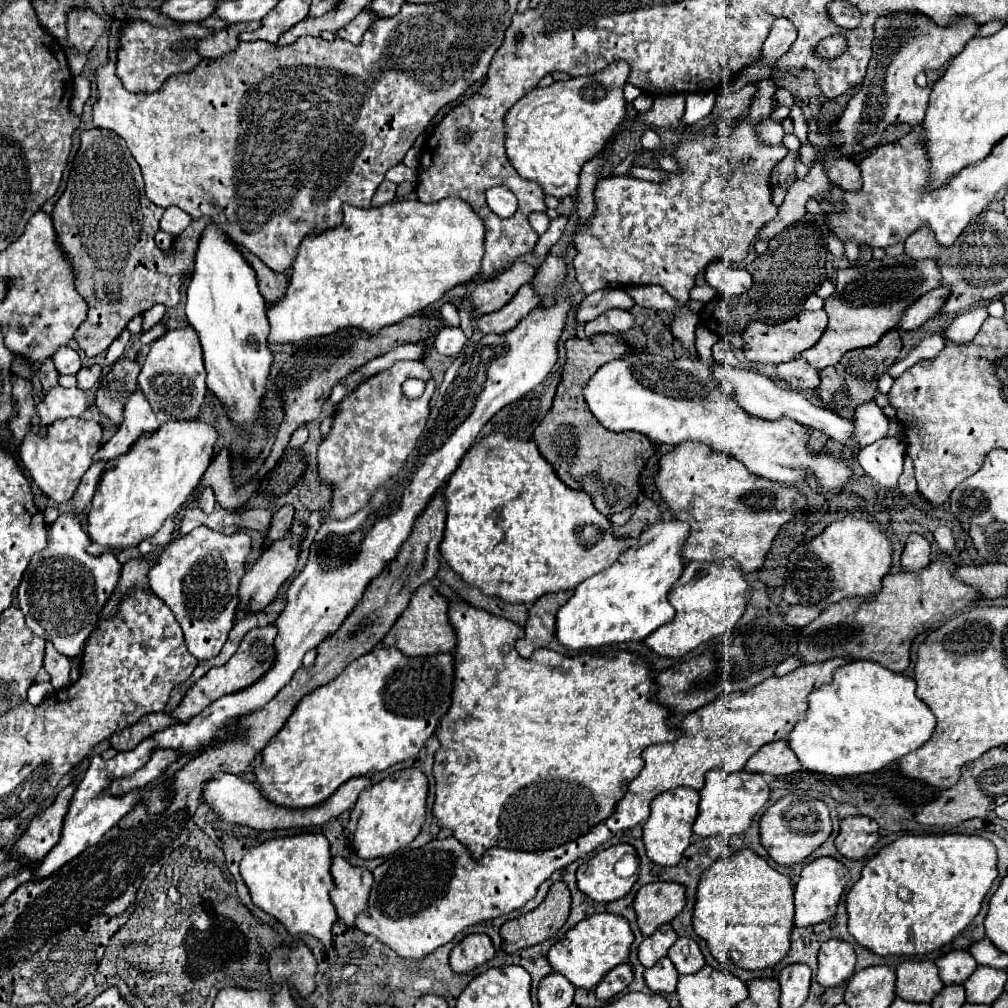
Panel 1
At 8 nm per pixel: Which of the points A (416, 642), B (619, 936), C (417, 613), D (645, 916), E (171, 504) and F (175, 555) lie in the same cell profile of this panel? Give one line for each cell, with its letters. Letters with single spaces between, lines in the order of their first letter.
A C
B
D
E
F

